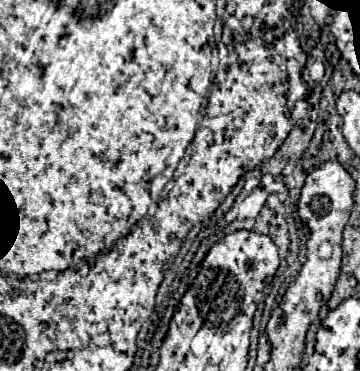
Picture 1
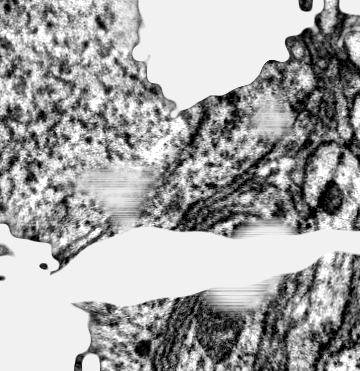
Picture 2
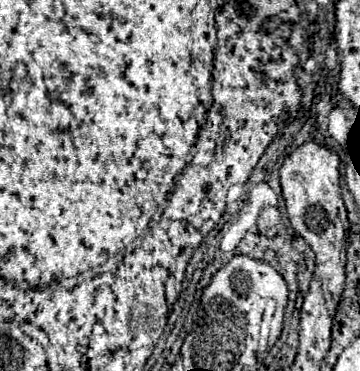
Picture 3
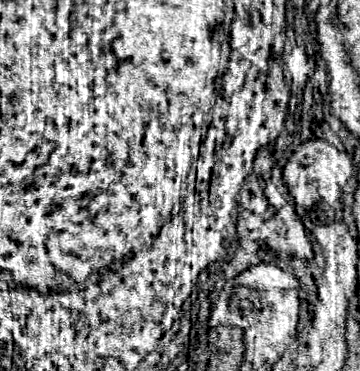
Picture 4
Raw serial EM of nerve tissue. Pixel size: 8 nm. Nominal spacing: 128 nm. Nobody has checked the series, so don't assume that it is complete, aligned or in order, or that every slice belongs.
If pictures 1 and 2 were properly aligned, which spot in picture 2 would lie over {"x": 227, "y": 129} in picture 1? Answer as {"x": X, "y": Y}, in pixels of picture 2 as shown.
{"x": 232, "y": 123}

